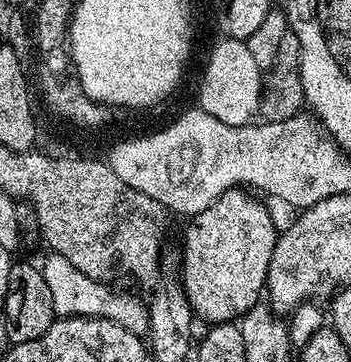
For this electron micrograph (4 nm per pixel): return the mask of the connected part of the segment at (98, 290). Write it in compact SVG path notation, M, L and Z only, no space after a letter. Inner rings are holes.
M53 253L47 256L47 259L40 263L40 270L44 281L48 281L48 289L52 293L55 316L85 315L88 319L114 319L117 323L126 323L129 315L134 311L134 323L132 322L134 334L139 337L147 334L150 317L145 302L138 303L134 307L133 301L128 296L113 295L106 288L105 282L80 273L80 269L76 269L76 265L72 265L72 261L68 261L64 256Z

